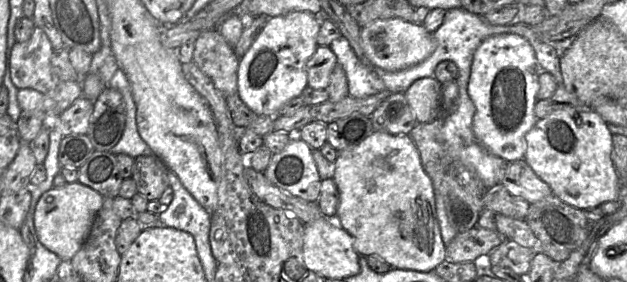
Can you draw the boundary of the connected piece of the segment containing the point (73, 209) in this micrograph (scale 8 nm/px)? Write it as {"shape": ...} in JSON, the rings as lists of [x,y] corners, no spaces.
{"shape":[[[80,182],[49,189],[35,208],[34,225],[40,242],[61,259],[71,260],[87,239],[103,201],[99,192]]]}

